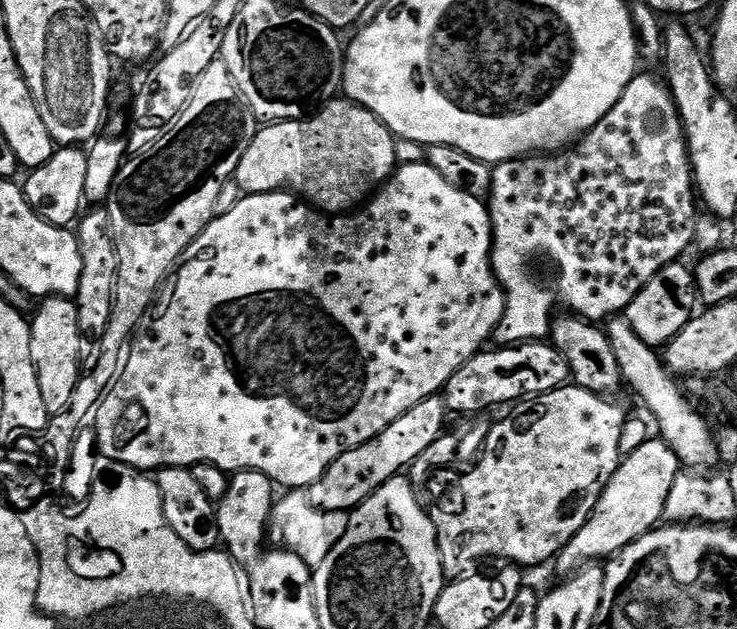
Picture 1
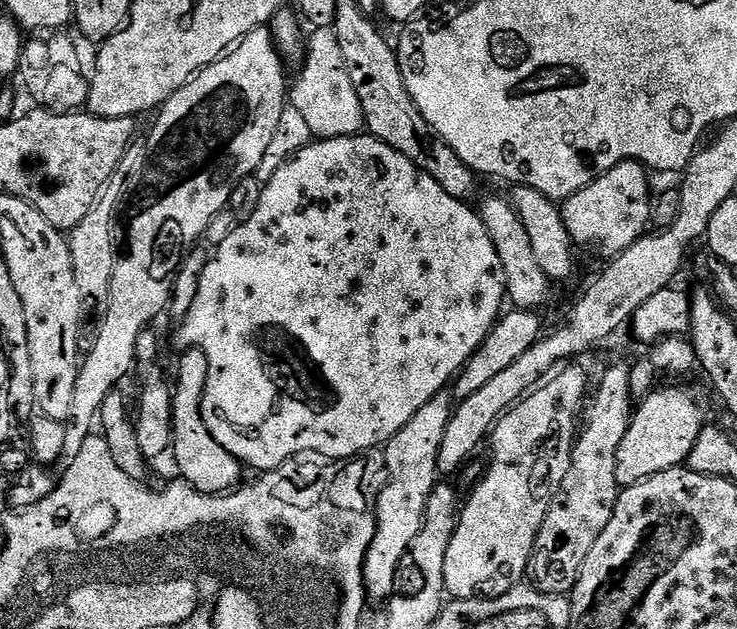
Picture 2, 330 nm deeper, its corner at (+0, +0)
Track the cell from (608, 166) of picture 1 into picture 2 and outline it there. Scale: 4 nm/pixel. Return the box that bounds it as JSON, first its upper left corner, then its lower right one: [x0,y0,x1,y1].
[563,160,654,258]

